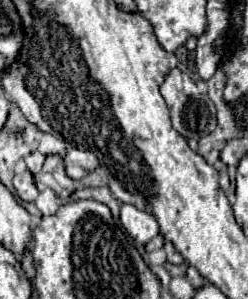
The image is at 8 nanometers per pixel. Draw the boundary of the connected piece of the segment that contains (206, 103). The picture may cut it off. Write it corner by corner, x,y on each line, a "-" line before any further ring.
174,68
160,88
172,116
172,126
184,136
200,140
216,128
216,106
202,94
194,80

